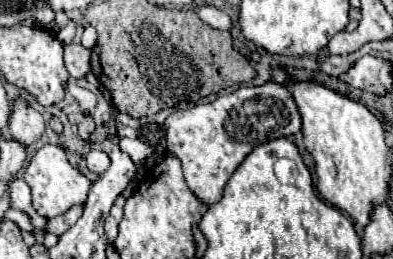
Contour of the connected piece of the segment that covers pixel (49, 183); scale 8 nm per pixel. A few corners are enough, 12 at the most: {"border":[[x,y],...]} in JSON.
{"border":[[61,145],[41,147],[25,183],[33,207],[57,217],[87,201],[91,181]]}

